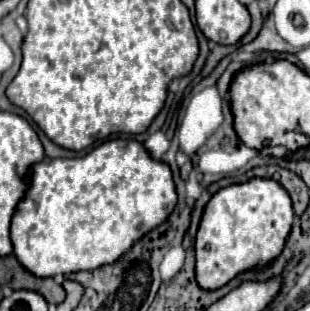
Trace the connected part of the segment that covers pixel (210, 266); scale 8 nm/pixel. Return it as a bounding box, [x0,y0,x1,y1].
[196,178,294,290]

